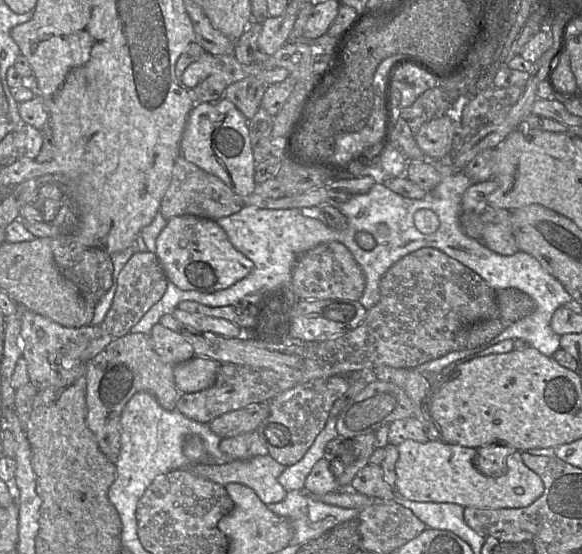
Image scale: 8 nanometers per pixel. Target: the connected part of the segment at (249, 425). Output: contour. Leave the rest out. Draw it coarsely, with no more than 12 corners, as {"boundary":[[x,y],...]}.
{"boundary":[[268,403],[225,413],[208,423],[220,438],[253,432]]}

